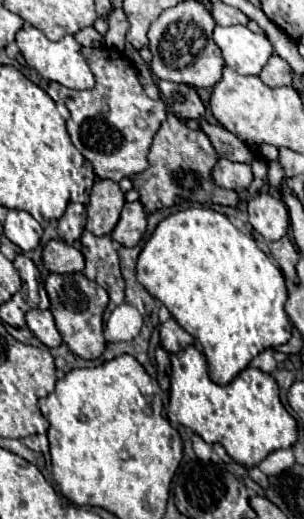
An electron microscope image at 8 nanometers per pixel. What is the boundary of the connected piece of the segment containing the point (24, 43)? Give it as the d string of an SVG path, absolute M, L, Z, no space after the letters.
M23 24L23 28L17 32L17 46L19 46L25 62L31 68L35 68L43 78L55 80L55 82L59 82L67 88L75 88L75 90L89 90L95 86L95 78L85 62L85 56L81 54L81 44L71 34L65 34L61 40L51 42L35 26Z

